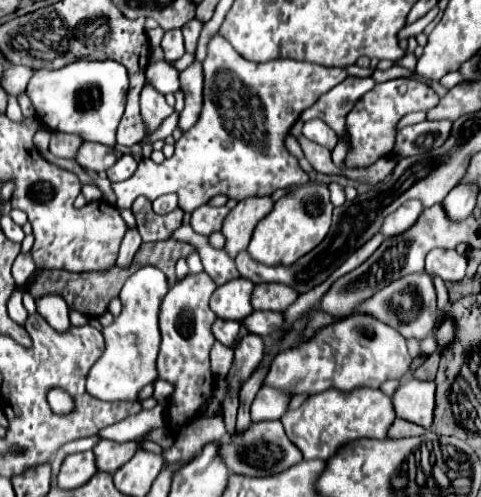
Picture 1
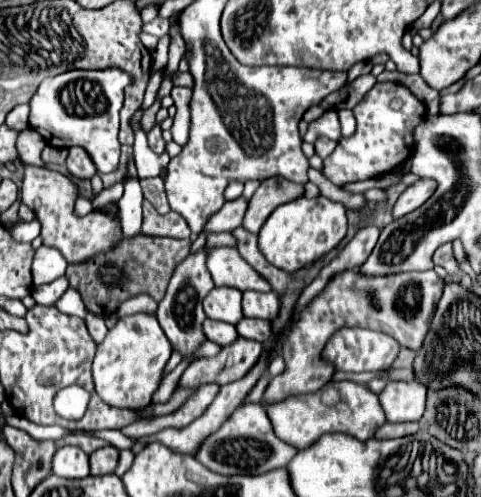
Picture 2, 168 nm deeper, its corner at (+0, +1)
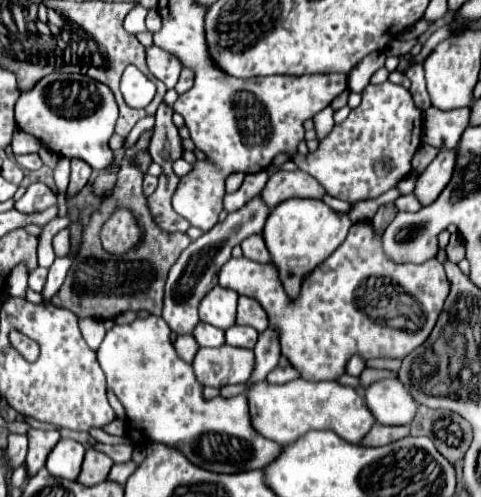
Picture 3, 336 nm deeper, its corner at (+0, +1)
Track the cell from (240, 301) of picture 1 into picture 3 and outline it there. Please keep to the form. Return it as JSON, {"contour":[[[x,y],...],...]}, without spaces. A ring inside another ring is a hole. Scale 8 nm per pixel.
{"contour":[[[215,286],[199,304],[199,318],[201,322],[213,324],[221,330],[227,330],[235,324],[235,308],[237,308],[239,294],[235,290]]]}

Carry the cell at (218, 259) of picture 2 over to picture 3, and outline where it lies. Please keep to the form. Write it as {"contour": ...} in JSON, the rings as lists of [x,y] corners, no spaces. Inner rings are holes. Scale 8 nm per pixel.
{"contour":[[[369,222],[353,224],[345,242],[305,278],[301,296],[297,300],[285,300],[283,286],[273,264],[259,264],[249,258],[231,258],[227,264],[223,264],[219,284],[261,302],[269,314],[269,324],[277,326],[281,332],[281,354],[291,362],[293,368],[299,368],[303,380],[311,382],[337,380],[345,372],[347,360],[357,352],[369,360],[379,356],[405,358],[427,340],[449,294],[449,280],[443,264],[439,264],[437,258],[423,264],[395,264],[387,260],[381,250],[381,238],[373,234]]]}

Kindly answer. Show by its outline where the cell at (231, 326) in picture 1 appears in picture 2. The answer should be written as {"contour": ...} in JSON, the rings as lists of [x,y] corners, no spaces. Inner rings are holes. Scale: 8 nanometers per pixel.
{"contour":[[[205,320],[203,322],[203,334],[207,336],[207,340],[211,340],[219,346],[229,346],[239,336],[235,326],[225,324],[225,322],[217,322],[217,320]]]}

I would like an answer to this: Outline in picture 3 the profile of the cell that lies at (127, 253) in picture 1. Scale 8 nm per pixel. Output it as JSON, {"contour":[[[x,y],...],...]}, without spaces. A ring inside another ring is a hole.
{"contour":[[[49,74],[15,104],[15,120],[23,132],[39,138],[55,154],[85,160],[93,170],[107,170],[113,162],[109,138],[117,116],[119,108],[109,86],[83,74]]]}

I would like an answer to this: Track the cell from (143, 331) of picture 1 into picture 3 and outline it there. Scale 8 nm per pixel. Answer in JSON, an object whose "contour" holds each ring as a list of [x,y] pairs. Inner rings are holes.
{"contour":[[[149,316],[147,320],[133,320],[131,324],[123,324],[123,326],[115,324],[105,334],[105,340],[97,350],[97,360],[105,372],[107,388],[115,392],[115,396],[121,400],[121,404],[127,410],[129,436],[135,442],[139,442],[139,434],[141,434],[145,440],[149,438],[153,442],[175,446],[195,466],[203,466],[205,470],[221,472],[221,474],[263,470],[265,466],[269,466],[269,462],[275,462],[275,458],[281,456],[283,446],[273,440],[267,440],[253,428],[245,394],[239,394],[233,398],[217,396],[213,400],[205,400],[201,396],[203,386],[195,380],[193,368],[177,356],[171,344],[171,330],[165,324],[165,320],[157,316]]]}

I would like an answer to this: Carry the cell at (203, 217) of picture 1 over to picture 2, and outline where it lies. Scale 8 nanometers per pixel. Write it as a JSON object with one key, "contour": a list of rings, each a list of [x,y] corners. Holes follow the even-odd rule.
{"contour":[[[239,196],[235,200],[225,202],[225,206],[207,222],[209,232],[231,232],[241,226],[249,200]]]}

